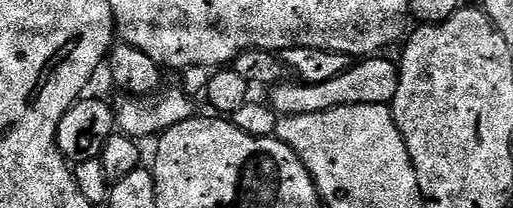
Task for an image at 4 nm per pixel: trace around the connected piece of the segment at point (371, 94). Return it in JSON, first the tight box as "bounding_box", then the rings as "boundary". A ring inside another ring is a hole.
{"bounding_box":[271,54,399,117],"boundary":[[[381,54],[358,59],[349,69],[338,77],[330,78],[327,82],[306,84],[302,82],[282,82],[272,89],[271,106],[277,111],[278,117],[298,116],[299,114],[319,114],[332,108],[343,106],[363,106],[364,104],[392,105],[395,90],[399,90],[399,68]]]}

